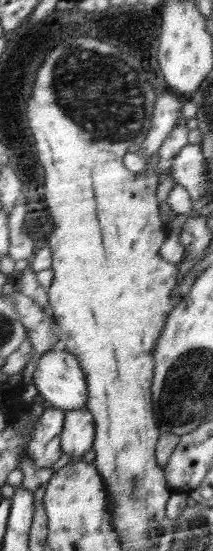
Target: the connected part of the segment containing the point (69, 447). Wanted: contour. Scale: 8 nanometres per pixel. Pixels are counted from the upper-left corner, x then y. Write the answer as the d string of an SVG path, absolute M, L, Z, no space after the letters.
M86 406L65 411L61 438L62 453L71 456L73 461L80 460L92 449L95 443L95 419Z

